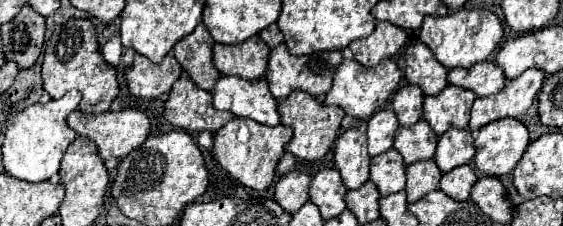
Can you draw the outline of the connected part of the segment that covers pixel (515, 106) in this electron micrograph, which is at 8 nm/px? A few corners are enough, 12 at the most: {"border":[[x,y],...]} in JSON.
{"border":[[527,69],[499,93],[477,97],[469,131],[503,117],[523,115],[545,77]]}

